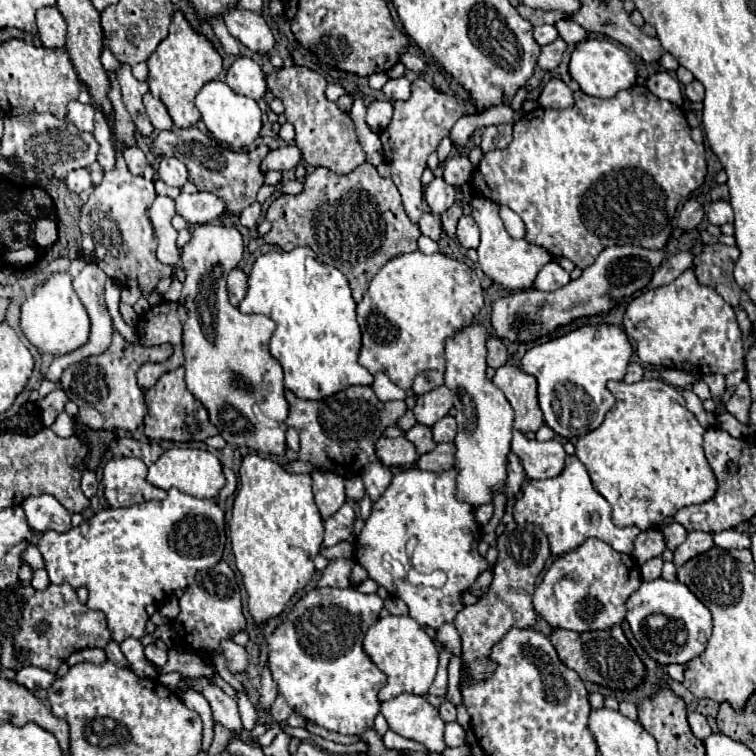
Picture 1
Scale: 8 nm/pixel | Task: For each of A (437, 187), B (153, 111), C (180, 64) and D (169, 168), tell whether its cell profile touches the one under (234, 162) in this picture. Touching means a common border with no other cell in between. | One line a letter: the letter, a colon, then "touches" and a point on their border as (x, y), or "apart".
A: apart
B: touches (164, 130)
C: touches (184, 127)
D: touches (182, 162)

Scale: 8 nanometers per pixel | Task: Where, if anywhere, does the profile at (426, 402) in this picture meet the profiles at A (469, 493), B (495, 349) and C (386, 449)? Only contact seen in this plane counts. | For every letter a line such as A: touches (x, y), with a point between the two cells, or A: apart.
A: touches (452, 393)
B: apart
C: apart

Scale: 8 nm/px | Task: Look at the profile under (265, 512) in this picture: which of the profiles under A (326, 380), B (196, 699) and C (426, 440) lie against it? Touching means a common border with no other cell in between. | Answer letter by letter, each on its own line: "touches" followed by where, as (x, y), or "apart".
A: apart
B: apart
C: apart

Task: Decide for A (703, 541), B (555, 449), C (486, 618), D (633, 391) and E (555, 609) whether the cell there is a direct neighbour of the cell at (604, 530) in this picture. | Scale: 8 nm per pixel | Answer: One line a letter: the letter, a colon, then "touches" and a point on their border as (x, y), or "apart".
A: apart
B: touches (550, 477)
C: touches (541, 531)
D: touches (603, 496)
E: touches (597, 539)

